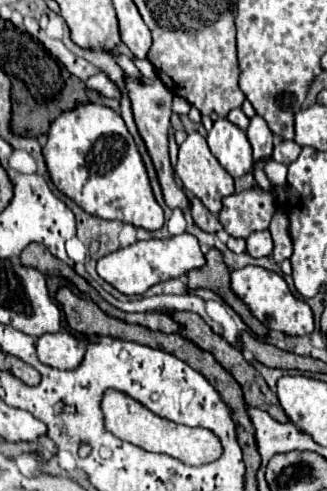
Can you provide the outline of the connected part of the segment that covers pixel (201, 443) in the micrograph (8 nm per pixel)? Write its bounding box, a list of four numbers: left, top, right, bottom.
[102,391,222,465]

